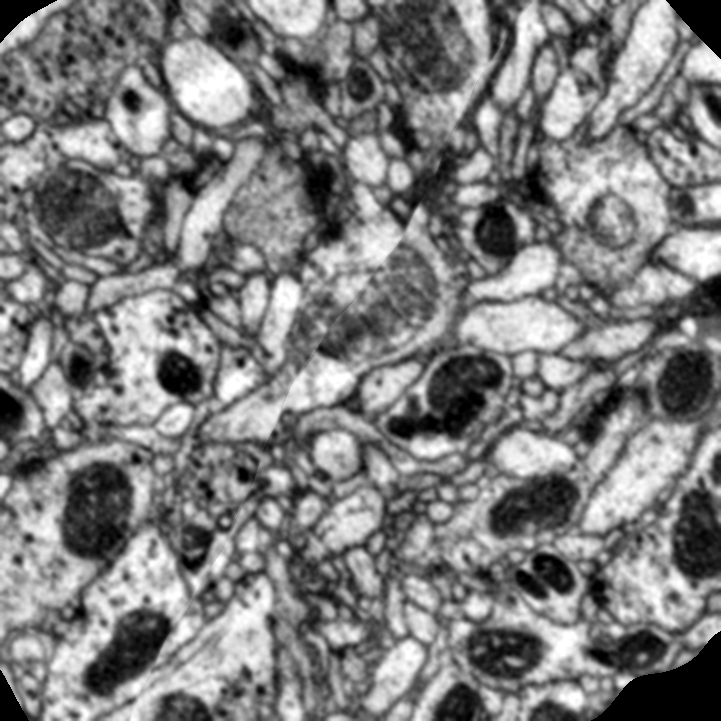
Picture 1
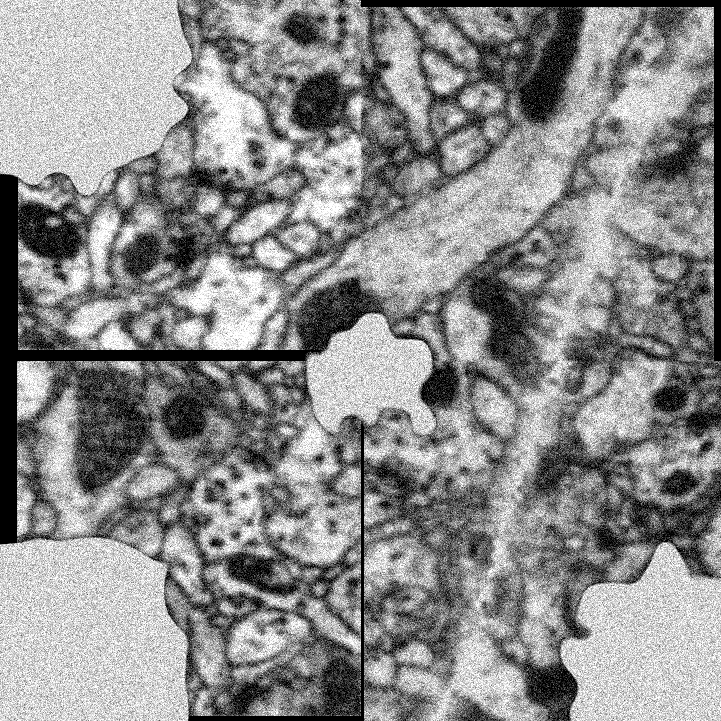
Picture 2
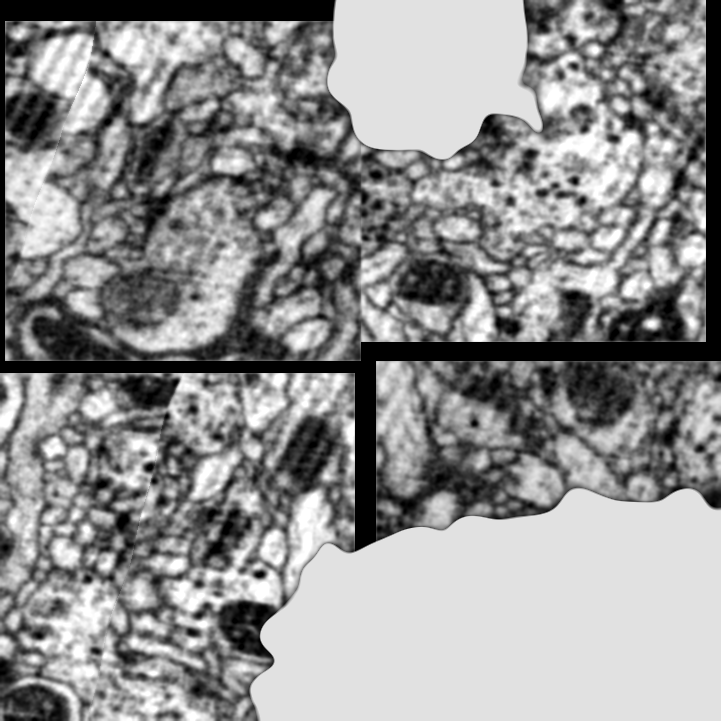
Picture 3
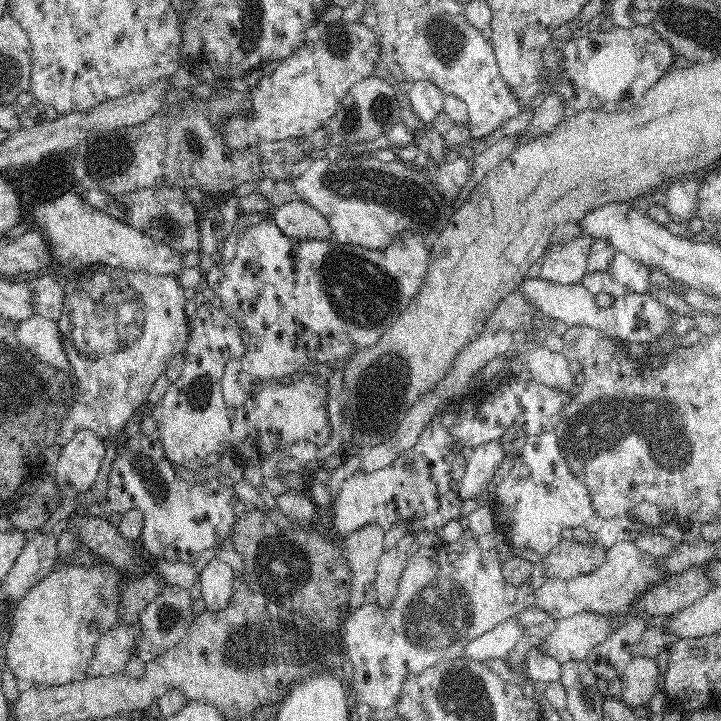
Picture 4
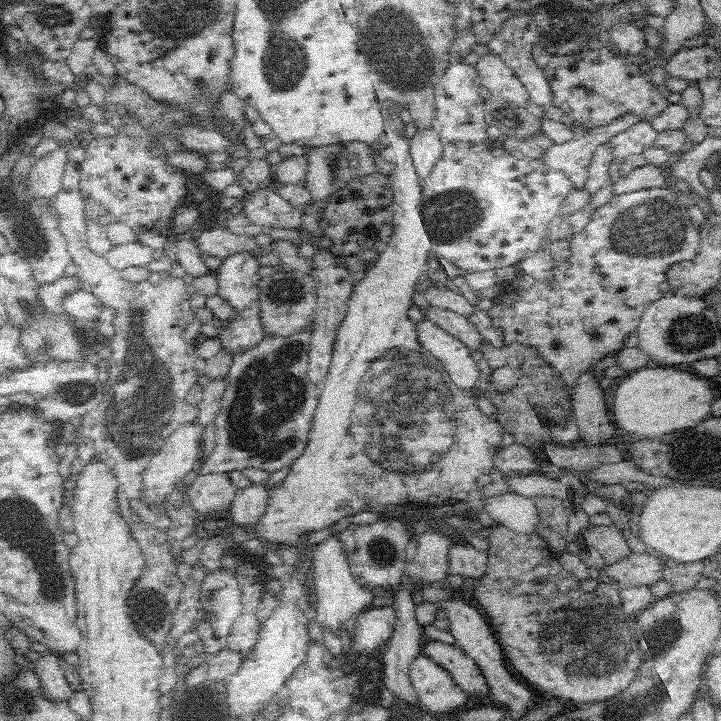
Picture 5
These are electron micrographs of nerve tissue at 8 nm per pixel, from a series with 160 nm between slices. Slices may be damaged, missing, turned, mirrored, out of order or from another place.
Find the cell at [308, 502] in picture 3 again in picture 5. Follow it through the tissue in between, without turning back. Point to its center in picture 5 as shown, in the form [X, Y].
[390, 429]

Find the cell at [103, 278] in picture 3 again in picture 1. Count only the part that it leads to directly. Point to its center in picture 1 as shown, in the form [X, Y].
[349, 5]

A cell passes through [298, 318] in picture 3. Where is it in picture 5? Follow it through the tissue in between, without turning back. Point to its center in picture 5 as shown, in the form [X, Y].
[463, 668]

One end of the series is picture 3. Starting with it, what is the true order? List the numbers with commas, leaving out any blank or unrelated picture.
3, 5, 1, 4, 2

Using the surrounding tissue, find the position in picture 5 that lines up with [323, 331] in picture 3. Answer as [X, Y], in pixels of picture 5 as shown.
[404, 672]

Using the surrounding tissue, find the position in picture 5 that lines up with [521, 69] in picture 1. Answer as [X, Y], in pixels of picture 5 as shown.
[497, 667]

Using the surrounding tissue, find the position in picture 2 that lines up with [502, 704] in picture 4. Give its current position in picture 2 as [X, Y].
[45, 192]

